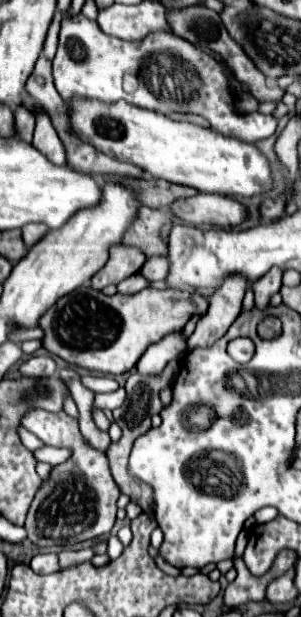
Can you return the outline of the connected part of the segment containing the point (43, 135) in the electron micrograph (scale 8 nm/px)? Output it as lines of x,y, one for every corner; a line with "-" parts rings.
41,112
37,116
37,124
35,124
35,136
33,136
33,146
53,164
61,166
65,164
65,150
63,144
51,124
51,120

